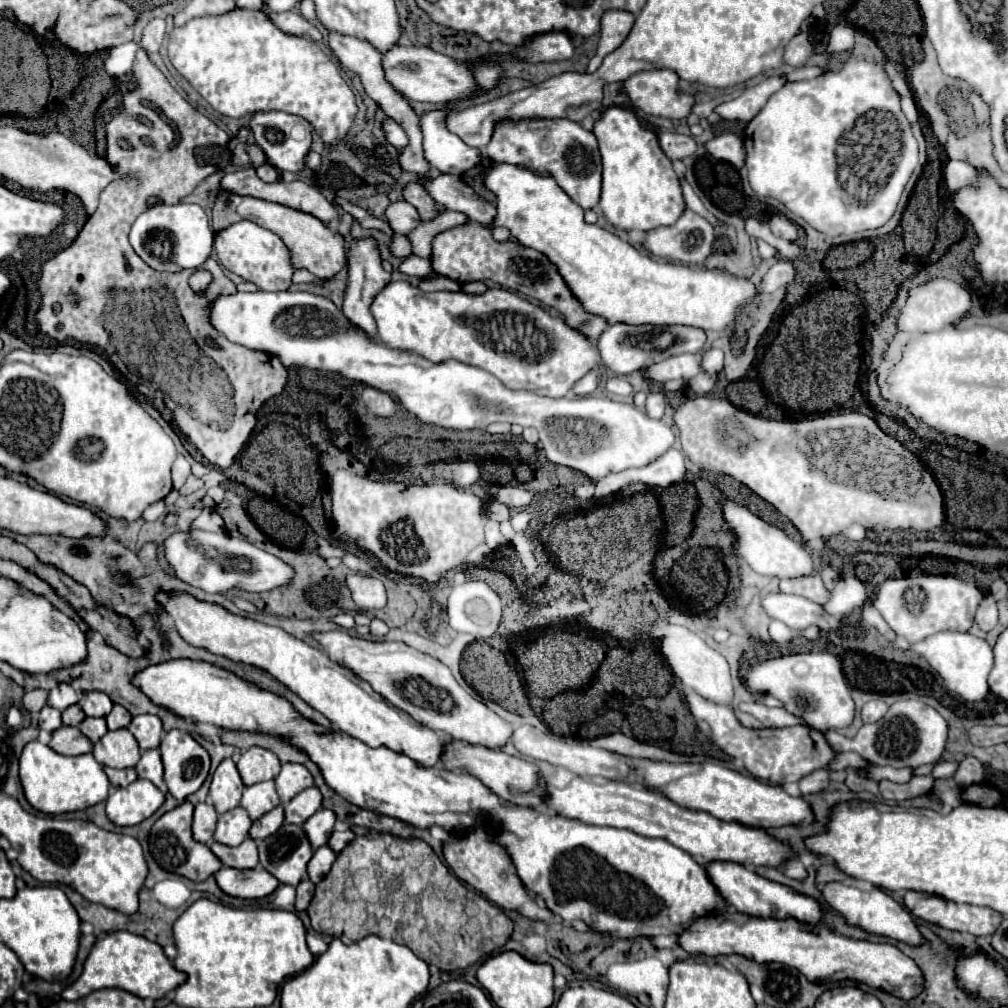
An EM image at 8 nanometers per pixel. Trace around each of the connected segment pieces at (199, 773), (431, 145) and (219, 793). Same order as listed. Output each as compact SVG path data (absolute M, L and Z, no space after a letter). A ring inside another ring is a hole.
M170 730L162 738L160 756L164 764L164 782L168 792L184 802L194 794L208 776L210 756L208 752L184 730Z
M432 110L422 116L422 136L426 160L442 174L464 174L476 166L478 152L446 130L444 110Z
M226 758L220 762L220 766L216 768L214 776L212 776L212 784L210 784L210 798L214 802L214 808L218 814L224 814L232 808L236 808L240 804L244 792L244 782L238 774L236 764Z

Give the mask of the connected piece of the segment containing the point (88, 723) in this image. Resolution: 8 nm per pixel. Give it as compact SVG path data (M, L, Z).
M86 718L84 722L80 722L78 728L80 728L80 732L82 732L84 736L90 738L92 744L98 742L98 740L108 732L104 718Z

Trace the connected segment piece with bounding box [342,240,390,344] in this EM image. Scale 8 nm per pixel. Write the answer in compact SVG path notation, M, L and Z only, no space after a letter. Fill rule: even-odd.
M354 240L350 246L350 256L348 256L348 288L346 288L346 296L344 296L344 306L342 312L344 316L362 332L366 332L366 336L380 344L378 332L376 332L376 322L370 314L370 302L374 298L374 294L378 294L388 282L390 282L390 272L386 272L380 264L380 254L378 248L374 244L374 240Z

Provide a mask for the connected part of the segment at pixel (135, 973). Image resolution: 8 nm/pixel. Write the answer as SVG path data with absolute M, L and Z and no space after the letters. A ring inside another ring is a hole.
M118 930L118 932L104 934L94 942L84 962L80 978L74 984L70 984L60 996L64 1000L76 1000L100 988L122 988L128 990L130 994L136 994L138 998L158 1000L166 996L170 990L174 990L176 986L180 986L184 980L186 974L178 972L172 966L172 962L164 956L162 948L156 946L156 942L150 942L148 938L130 934L126 930Z

